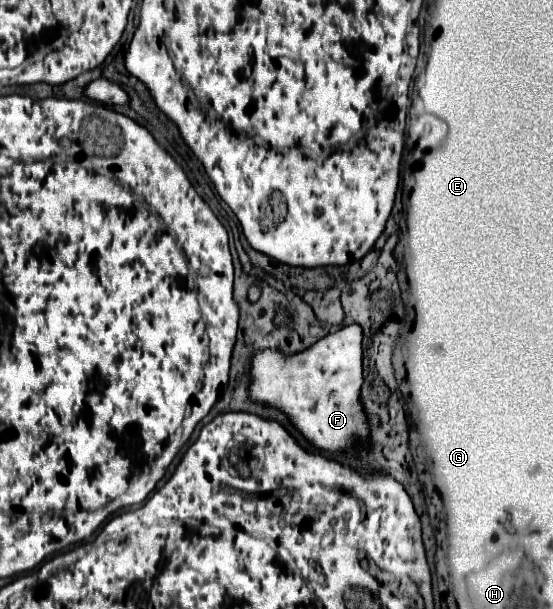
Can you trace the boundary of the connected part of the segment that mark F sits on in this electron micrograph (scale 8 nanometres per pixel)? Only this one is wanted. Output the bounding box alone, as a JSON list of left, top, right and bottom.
[250,324,368,450]

